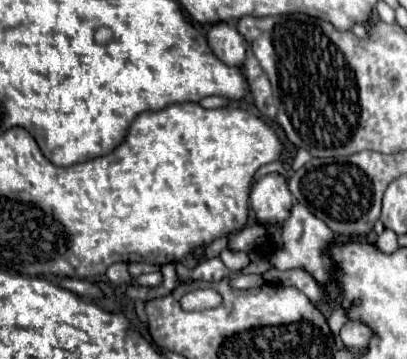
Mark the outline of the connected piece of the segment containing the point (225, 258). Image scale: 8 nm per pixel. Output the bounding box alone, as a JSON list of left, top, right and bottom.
[219,249,249,271]

